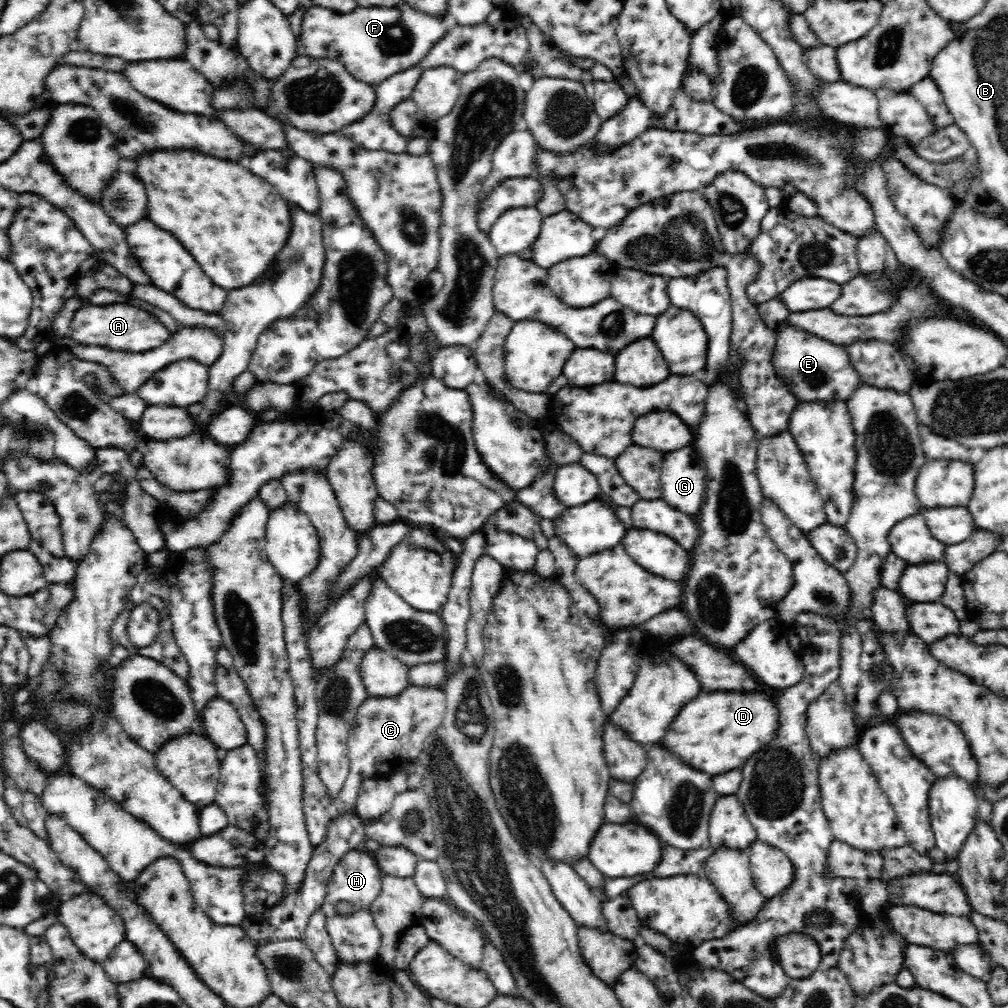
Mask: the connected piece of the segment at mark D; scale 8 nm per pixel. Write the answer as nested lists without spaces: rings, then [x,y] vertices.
[[[712,692],[712,694],[702,694],[694,698],[686,708],[680,710],[680,714],[674,718],[672,728],[668,728],[666,736],[662,738],[662,744],[670,748],[678,758],[682,758],[686,764],[690,764],[696,770],[702,770],[706,774],[718,775],[740,768],[746,764],[746,760],[756,752],[764,748],[776,735],[779,729],[779,708],[777,702],[774,702],[774,696],[766,696],[760,692]]]

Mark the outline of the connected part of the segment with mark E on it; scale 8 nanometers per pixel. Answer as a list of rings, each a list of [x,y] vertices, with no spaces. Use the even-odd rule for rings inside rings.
[[[791,326],[777,328],[778,344],[774,350],[775,371],[790,385],[790,391],[802,401],[846,401],[862,383],[854,369],[850,355],[842,346],[836,346],[818,336],[799,332]]]

